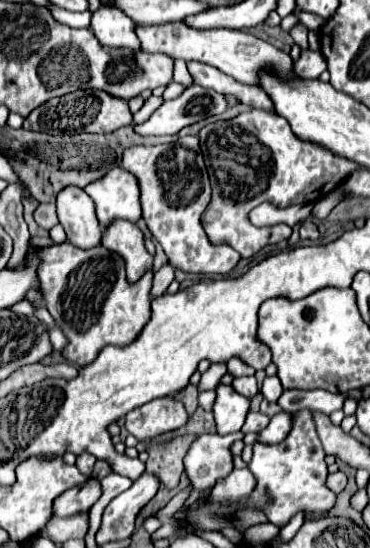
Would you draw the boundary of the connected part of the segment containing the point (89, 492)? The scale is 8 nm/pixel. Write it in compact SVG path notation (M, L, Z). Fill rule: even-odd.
M90 477L86 483L82 483L82 487L72 487L54 501L54 517L78 515L78 511L90 511L90 507L100 499L100 495L102 495L100 481Z

